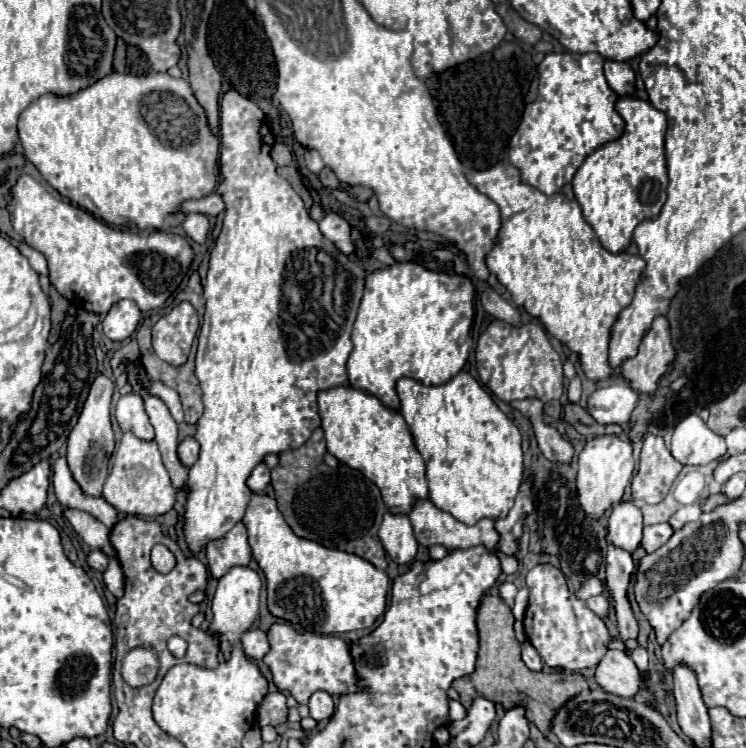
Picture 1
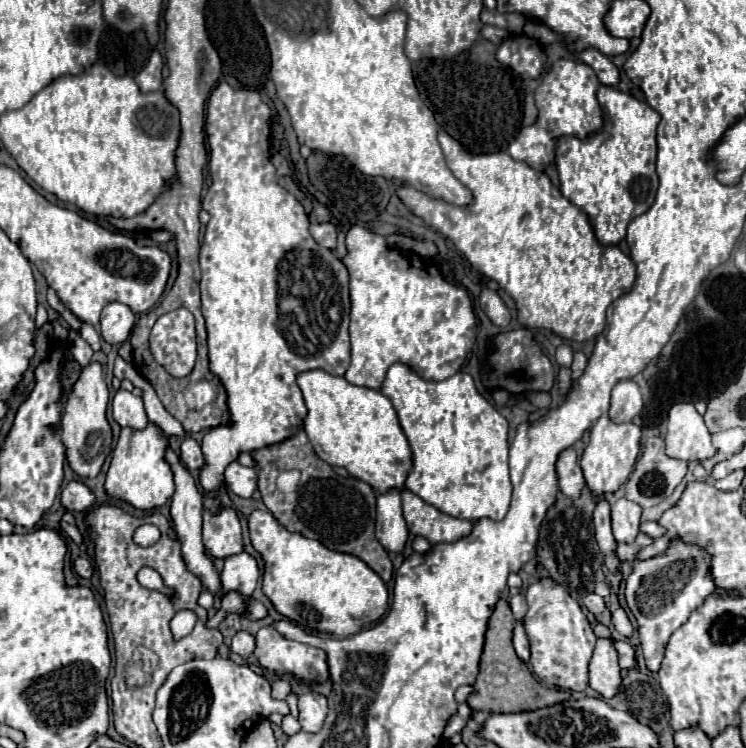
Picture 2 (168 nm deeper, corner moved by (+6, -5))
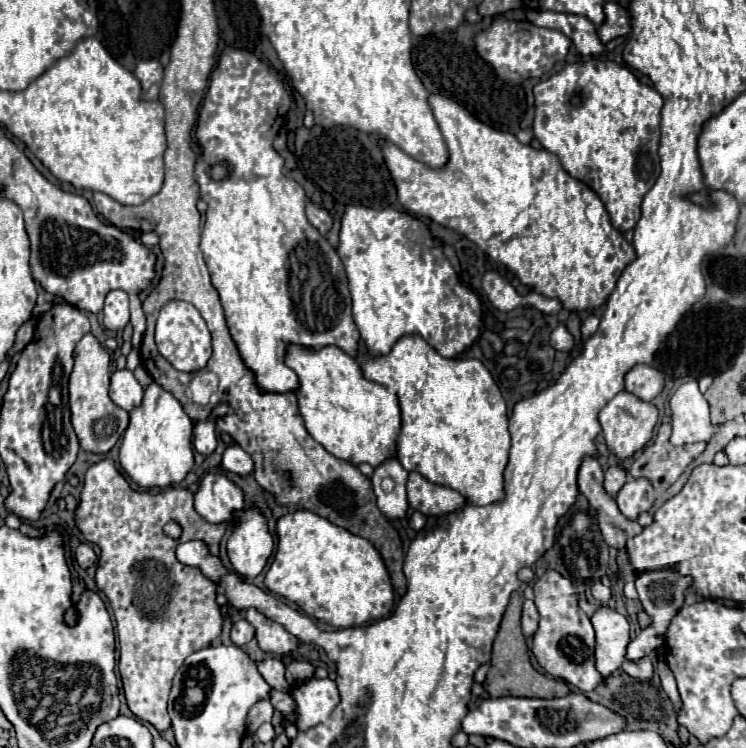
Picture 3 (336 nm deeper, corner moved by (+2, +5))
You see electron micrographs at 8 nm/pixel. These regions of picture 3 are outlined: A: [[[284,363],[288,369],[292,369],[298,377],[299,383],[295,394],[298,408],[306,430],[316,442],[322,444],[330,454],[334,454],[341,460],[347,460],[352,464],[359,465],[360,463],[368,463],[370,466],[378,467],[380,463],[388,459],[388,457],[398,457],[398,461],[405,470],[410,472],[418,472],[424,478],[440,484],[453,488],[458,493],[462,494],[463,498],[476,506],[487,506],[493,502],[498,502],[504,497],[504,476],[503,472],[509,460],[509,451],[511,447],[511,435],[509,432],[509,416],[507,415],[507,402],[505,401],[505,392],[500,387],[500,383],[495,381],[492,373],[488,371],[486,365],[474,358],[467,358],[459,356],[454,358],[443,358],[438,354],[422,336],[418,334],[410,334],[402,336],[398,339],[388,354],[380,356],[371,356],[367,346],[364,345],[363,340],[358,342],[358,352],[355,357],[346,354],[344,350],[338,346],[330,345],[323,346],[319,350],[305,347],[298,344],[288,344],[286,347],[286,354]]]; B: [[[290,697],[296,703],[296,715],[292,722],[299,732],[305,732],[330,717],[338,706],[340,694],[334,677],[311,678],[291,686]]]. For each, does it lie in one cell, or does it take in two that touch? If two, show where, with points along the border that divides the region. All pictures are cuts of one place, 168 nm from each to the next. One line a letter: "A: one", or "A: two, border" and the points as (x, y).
A: two, border (354, 357), (368, 379), (396, 394), (400, 427), (394, 443), (395, 454)
B: one

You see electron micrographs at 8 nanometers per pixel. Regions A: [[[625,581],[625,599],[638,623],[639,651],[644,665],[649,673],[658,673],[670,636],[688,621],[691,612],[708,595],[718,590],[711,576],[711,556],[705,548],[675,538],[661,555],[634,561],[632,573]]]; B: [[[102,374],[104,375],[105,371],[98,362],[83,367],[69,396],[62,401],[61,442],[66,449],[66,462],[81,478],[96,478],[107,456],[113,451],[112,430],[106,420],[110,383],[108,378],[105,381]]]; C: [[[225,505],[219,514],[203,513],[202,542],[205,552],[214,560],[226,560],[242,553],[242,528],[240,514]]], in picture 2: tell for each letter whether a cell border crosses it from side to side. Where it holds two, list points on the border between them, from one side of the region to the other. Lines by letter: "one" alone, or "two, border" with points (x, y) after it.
A: one
B: one
C: one

